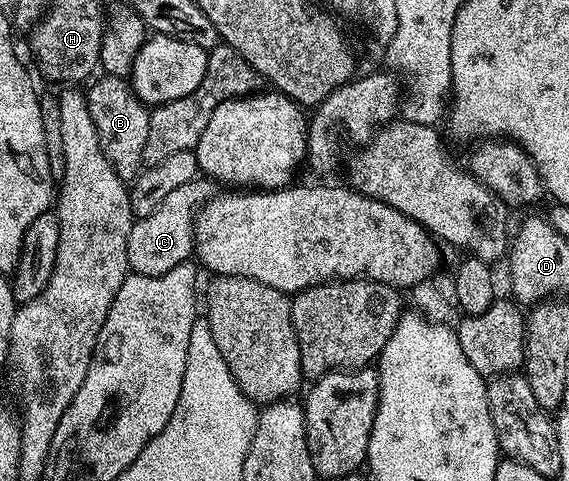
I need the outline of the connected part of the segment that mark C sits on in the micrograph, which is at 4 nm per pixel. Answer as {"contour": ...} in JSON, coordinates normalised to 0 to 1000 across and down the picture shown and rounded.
{"contour":[[[344,366],[332,383],[318,383],[311,399],[297,399],[286,422],[262,449],[232,459],[223,509],[223,551],[236,568],[276,574],[330,543],[343,518],[343,447],[381,401],[381,387],[362,366]]]}

